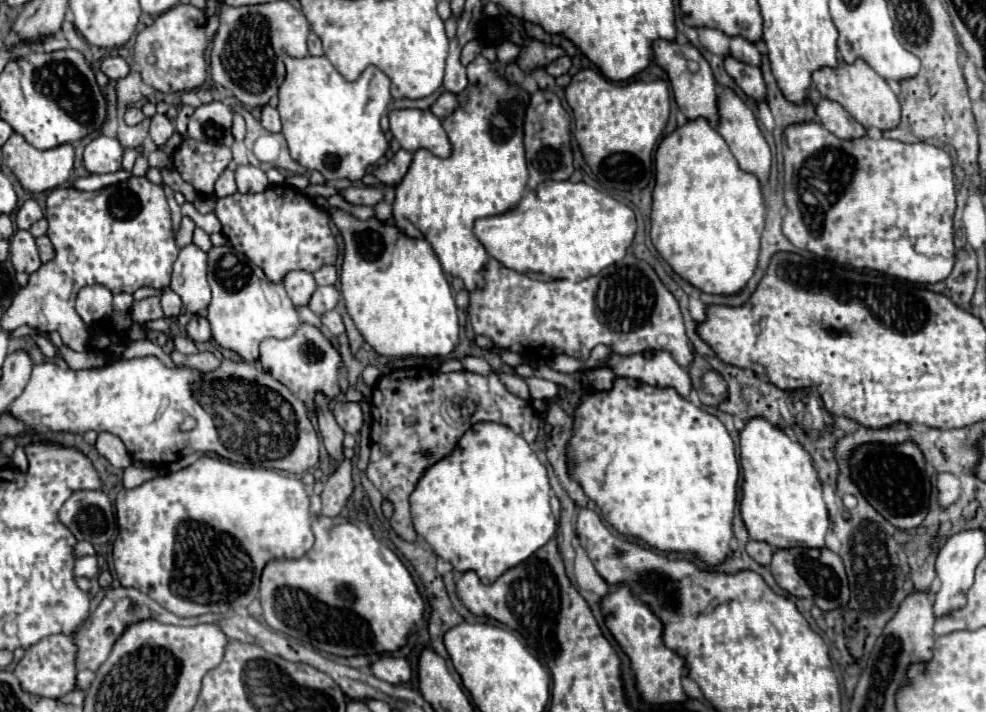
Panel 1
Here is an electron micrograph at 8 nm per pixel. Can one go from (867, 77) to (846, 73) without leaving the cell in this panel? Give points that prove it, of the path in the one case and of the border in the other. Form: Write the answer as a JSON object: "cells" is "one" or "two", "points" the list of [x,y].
{"cells":"one","points":[[847,85]]}

